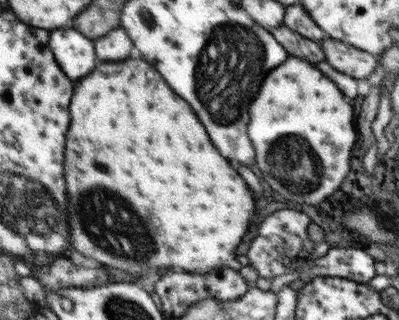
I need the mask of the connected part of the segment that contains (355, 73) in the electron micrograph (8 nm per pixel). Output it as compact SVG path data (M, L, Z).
M327 36L320 43L323 47L324 55L326 55L326 61L336 71L346 73L346 75L350 75L356 80L367 79L377 66L378 57L358 49L352 44Z

